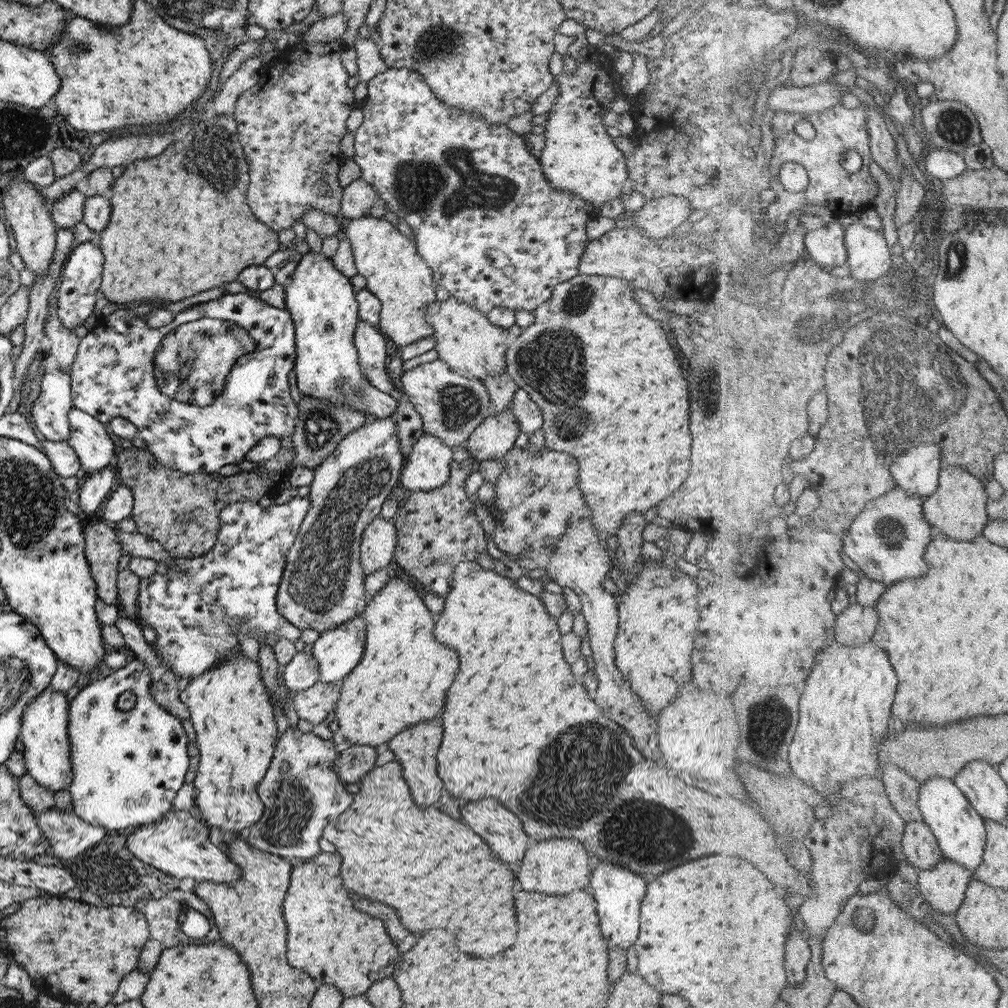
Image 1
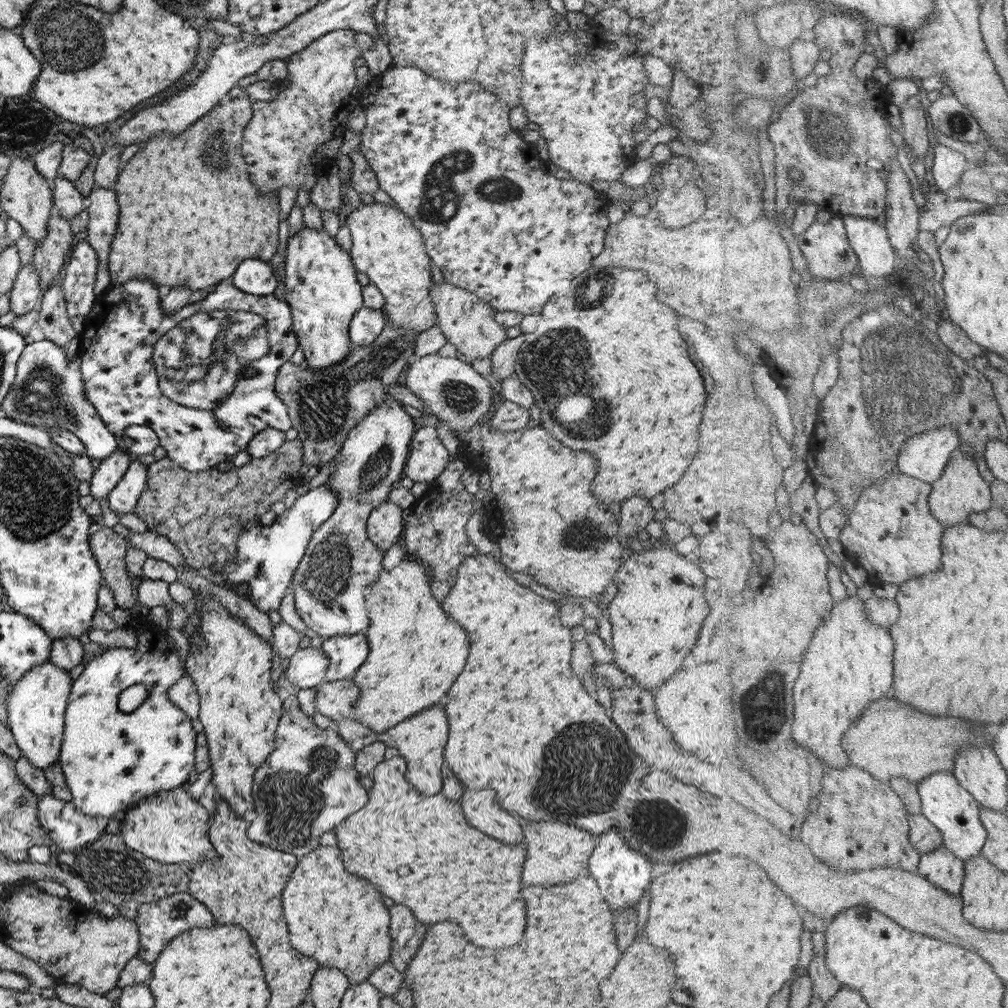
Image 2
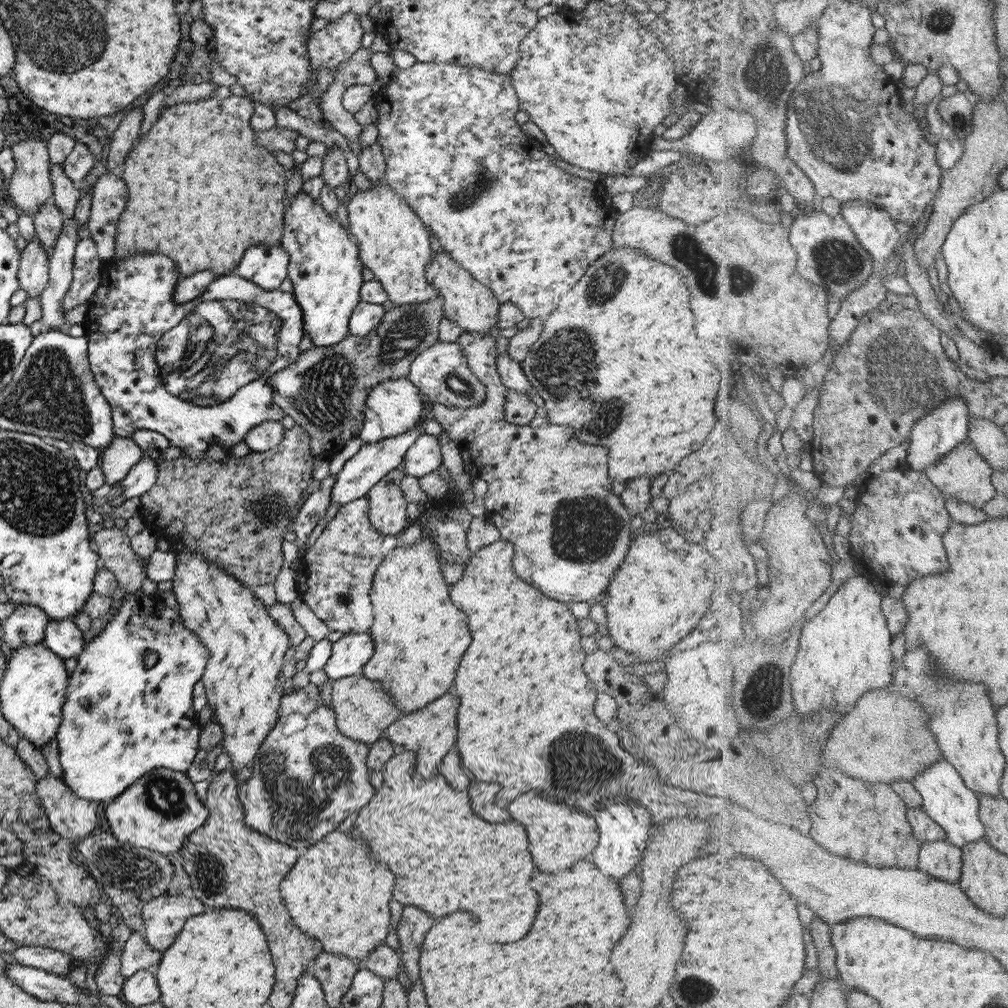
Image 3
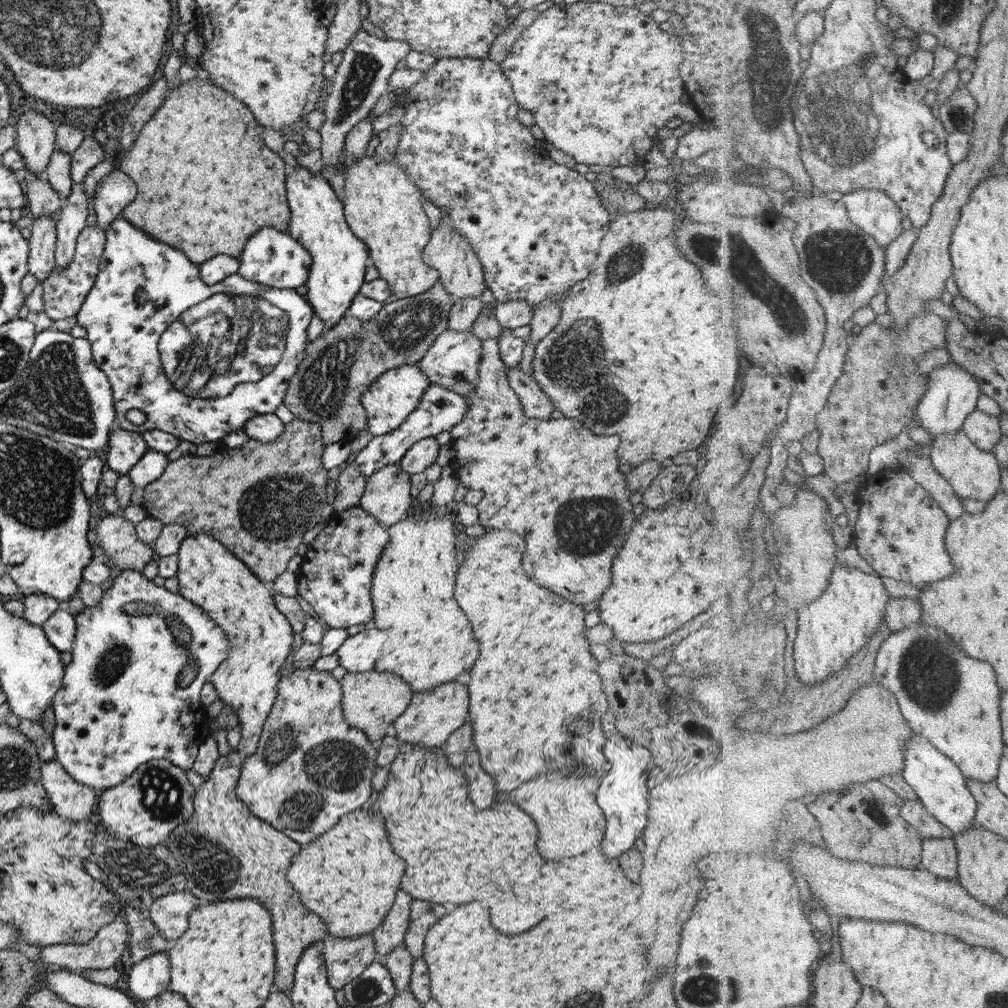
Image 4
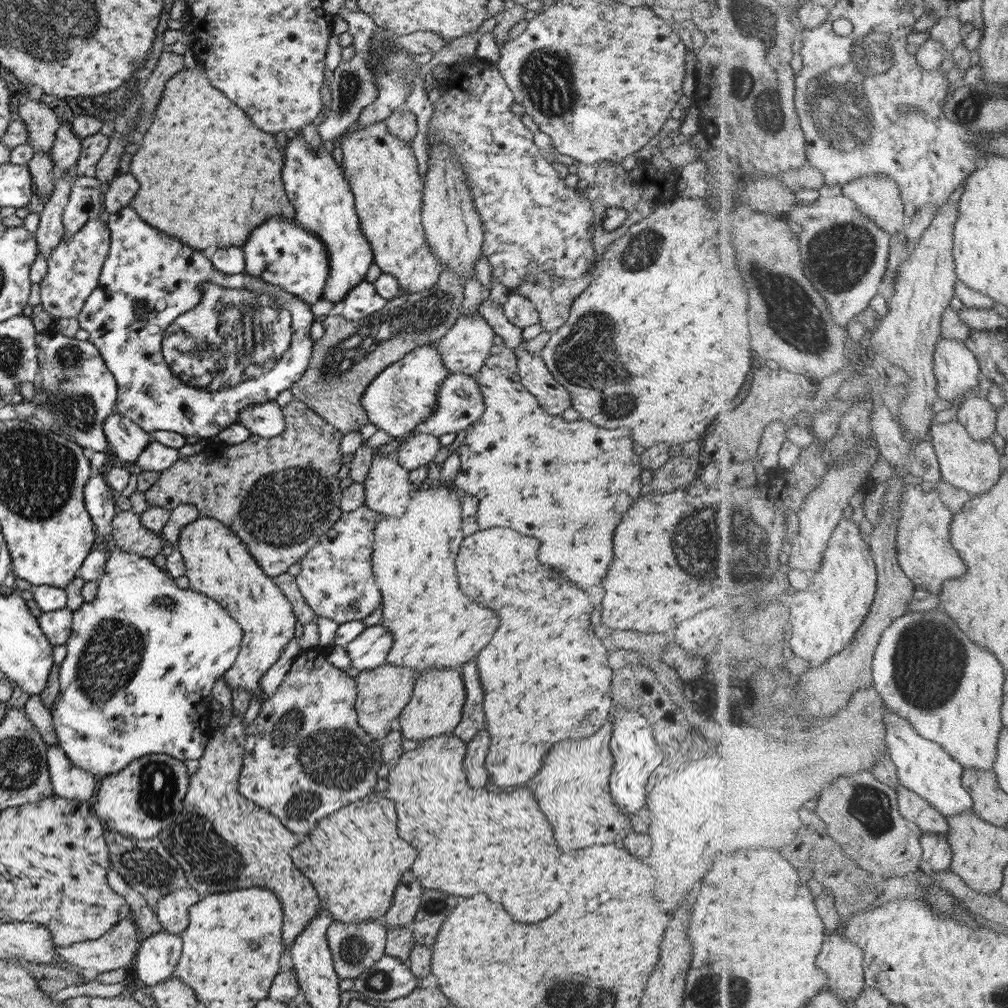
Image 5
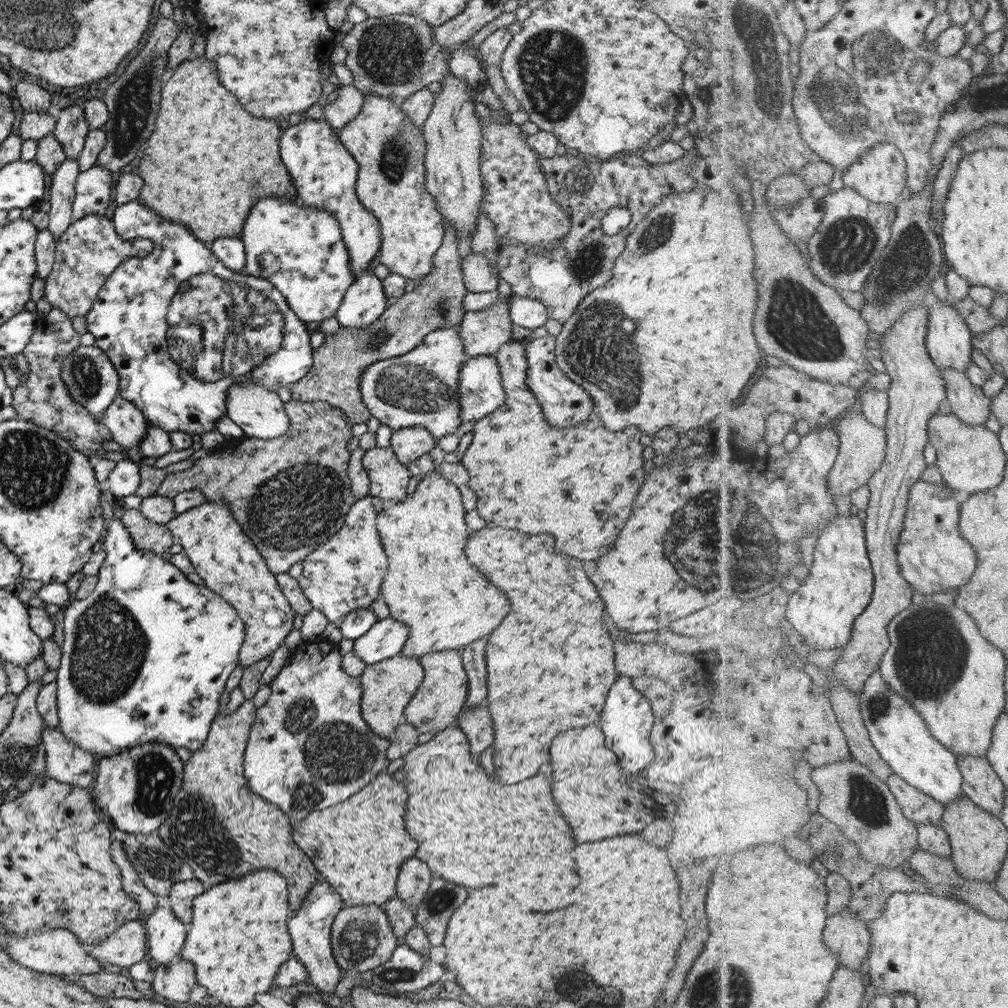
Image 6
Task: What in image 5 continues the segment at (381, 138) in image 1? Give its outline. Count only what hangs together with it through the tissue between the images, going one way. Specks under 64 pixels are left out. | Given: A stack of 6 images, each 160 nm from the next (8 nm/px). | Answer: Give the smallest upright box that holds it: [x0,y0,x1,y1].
[426,60,595,294]

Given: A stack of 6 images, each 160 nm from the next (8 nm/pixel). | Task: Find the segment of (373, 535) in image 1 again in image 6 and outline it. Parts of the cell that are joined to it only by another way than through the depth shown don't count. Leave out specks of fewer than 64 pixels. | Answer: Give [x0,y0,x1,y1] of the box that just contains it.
[361,447,411,505]

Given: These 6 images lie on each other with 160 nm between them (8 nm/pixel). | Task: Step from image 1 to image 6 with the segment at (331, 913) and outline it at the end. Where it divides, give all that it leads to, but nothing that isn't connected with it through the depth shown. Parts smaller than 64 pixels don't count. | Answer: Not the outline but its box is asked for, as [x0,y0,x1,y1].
[291,768,417,908]

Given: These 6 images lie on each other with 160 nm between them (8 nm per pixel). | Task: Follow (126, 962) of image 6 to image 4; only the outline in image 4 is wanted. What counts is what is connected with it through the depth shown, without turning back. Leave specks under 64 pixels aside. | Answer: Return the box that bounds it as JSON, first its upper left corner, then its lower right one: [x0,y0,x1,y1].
[40,918,128,970]

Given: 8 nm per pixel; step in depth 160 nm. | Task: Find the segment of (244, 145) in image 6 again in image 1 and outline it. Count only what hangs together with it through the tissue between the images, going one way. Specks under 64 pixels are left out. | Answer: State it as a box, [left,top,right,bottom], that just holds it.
[94,115,277,304]

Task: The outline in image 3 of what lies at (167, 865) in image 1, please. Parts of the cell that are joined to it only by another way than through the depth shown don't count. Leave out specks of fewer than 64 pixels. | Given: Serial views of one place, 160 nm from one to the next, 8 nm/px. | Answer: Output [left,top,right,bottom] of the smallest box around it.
[103,768,208,854]

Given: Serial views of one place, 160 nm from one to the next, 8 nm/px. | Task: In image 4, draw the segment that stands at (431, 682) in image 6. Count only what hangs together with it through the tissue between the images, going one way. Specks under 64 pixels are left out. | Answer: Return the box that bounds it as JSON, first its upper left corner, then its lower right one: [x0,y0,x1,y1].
[392,682,467,750]

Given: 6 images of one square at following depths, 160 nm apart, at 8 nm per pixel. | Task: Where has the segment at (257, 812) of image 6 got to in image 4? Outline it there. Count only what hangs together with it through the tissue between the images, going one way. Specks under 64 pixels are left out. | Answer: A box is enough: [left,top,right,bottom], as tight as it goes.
[164,749,327,992]

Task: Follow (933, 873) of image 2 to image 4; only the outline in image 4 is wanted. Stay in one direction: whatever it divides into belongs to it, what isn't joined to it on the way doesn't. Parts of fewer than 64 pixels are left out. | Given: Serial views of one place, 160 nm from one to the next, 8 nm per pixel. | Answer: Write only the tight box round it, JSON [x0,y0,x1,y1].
[920,837,959,879]

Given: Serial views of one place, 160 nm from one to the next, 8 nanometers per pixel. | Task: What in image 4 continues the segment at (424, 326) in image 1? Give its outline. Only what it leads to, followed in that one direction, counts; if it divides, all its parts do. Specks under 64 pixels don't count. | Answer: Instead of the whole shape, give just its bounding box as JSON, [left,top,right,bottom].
[343,153,438,299]

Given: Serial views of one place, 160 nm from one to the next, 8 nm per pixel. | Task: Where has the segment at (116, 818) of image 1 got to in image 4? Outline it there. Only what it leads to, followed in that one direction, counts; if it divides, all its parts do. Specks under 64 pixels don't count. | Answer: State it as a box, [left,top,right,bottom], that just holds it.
[50,569,229,790]

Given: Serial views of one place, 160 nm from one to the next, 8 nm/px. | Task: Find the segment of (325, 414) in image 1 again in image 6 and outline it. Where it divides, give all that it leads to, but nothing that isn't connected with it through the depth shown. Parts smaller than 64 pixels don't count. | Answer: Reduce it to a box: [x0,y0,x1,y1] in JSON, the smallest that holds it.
[289,221,466,425]

